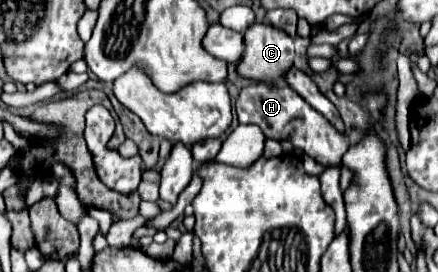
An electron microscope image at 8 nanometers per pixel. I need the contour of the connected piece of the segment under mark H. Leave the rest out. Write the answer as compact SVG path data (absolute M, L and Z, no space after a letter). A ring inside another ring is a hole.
M251 83L251 85L243 87L237 97L237 115L239 115L239 123L259 125L269 139L277 139L277 141L287 139L297 149L303 149L307 155L311 155L315 161L319 161L327 167L319 175L321 193L323 193L323 199L335 209L335 215L337 215L335 231L341 233L347 225L343 191L339 189L341 155L349 149L345 133L339 133L319 111L311 109L311 105L307 105L307 101L303 101L303 97L299 97L299 93L295 93L287 83L279 83L279 85Z

